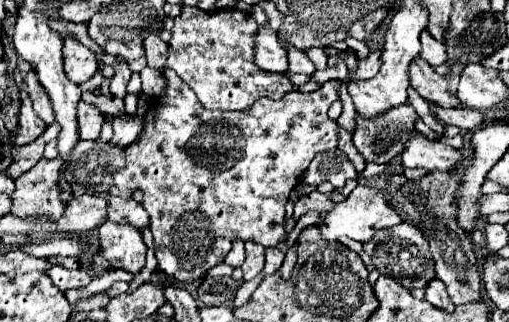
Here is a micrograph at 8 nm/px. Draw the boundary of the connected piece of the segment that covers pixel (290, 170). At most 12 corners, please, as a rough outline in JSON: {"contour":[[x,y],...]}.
{"contour":[[175,71],[107,193],[143,191],[183,285],[235,235],[287,239],[285,203],[343,83],[207,111]]}

